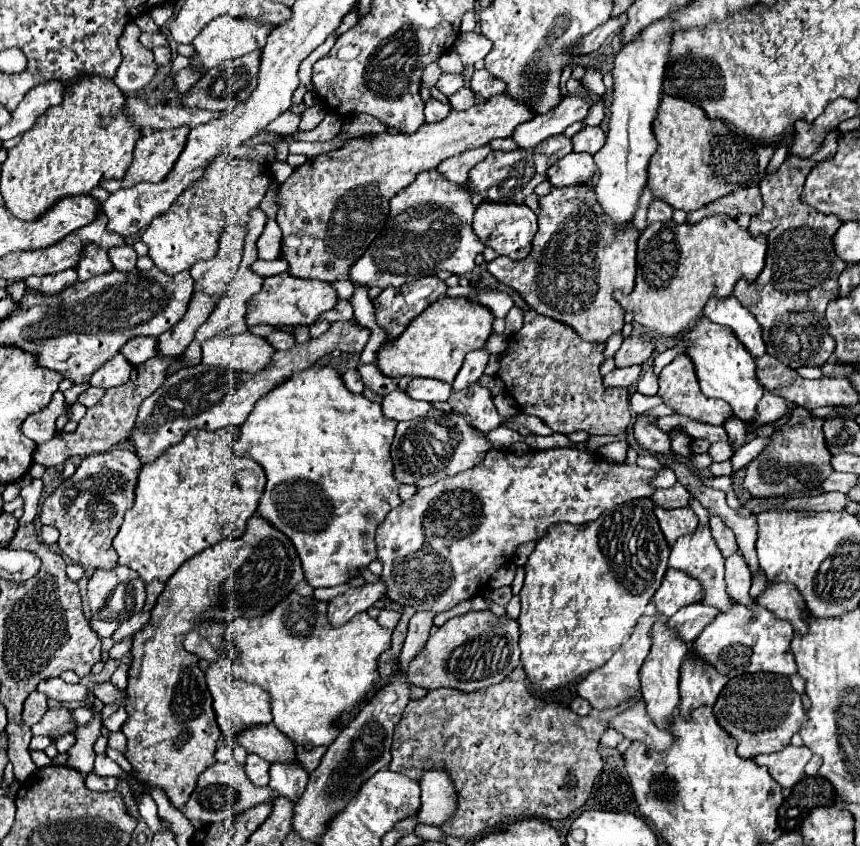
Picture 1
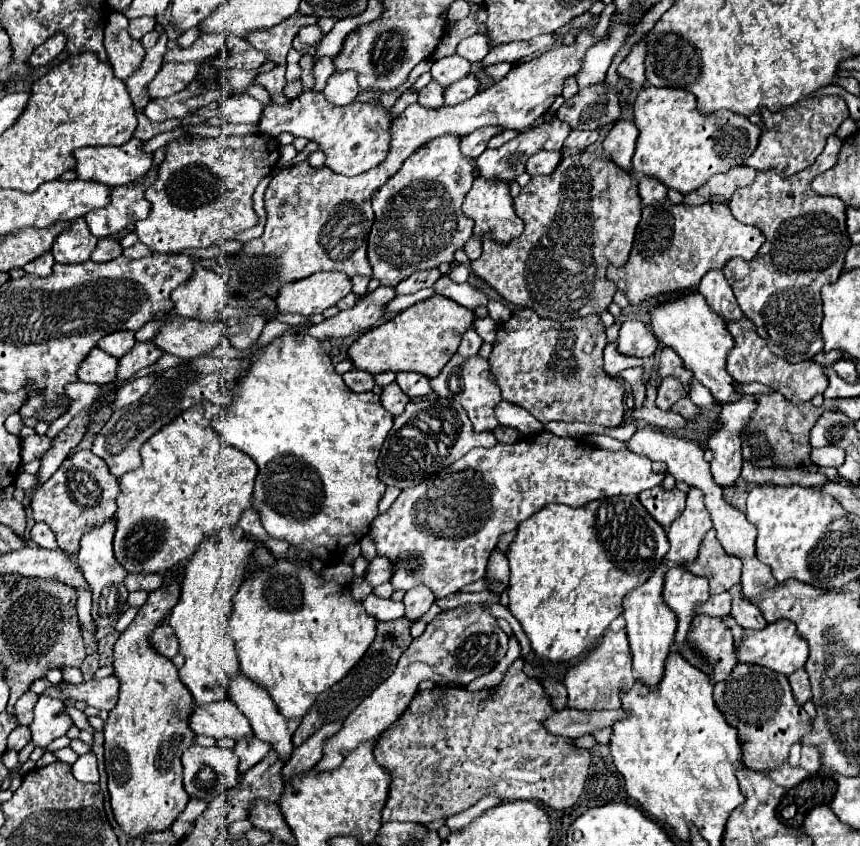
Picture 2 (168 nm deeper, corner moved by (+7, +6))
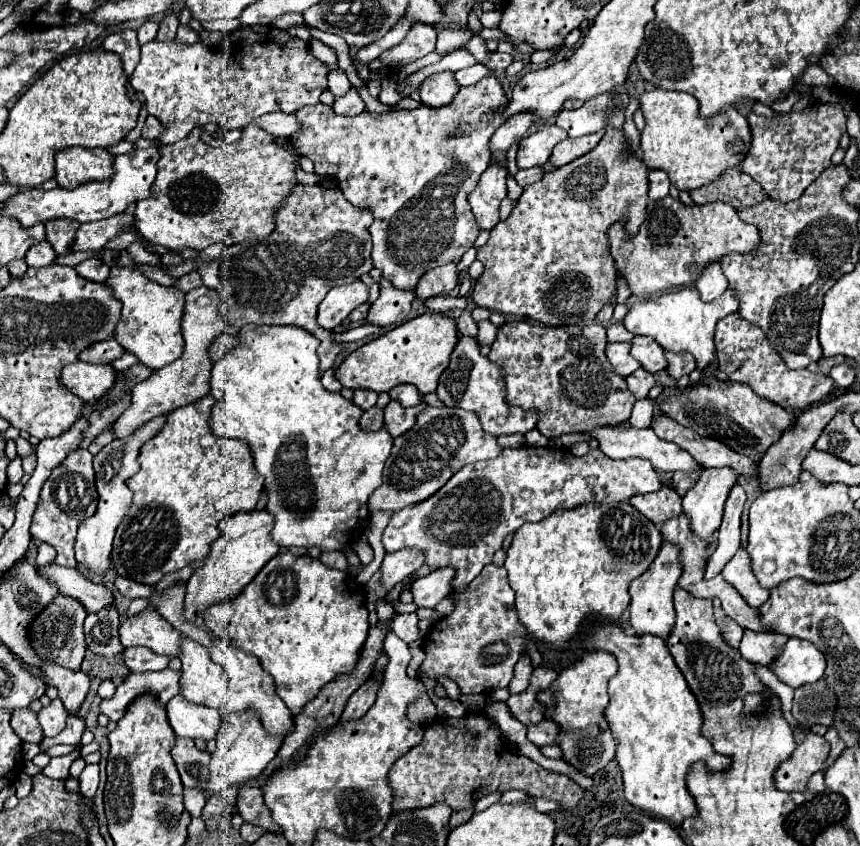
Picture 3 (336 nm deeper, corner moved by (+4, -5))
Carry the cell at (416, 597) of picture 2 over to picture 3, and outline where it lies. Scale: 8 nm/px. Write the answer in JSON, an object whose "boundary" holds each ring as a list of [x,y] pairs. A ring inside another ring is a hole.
{"boundary":[[[442,567],[432,571],[426,577],[420,577],[412,583],[412,597],[416,607],[434,609],[438,601],[442,601],[450,593],[450,579],[454,571],[452,567]]]}

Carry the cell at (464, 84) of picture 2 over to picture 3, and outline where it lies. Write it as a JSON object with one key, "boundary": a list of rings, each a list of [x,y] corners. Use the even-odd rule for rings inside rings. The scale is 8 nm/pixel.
{"boundary":[[[484,77],[482,81],[460,87],[452,105],[434,109],[434,107],[418,107],[418,109],[398,109],[390,113],[372,113],[362,111],[354,117],[342,117],[332,111],[330,105],[316,103],[310,107],[302,107],[294,113],[300,123],[300,131],[296,131],[288,141],[300,151],[300,155],[312,159],[314,171],[318,175],[334,175],[338,187],[344,197],[358,205],[368,207],[374,213],[374,223],[370,225],[372,235],[372,261],[374,267],[382,271],[382,277],[388,279],[396,289],[408,291],[418,285],[418,279],[434,267],[458,263],[462,255],[474,245],[480,229],[468,205],[468,193],[472,193],[478,185],[480,175],[486,171],[490,163],[488,155],[488,139],[504,119],[480,119],[488,109],[496,111],[496,107],[504,107],[506,95],[496,77]],[[456,127],[466,127],[470,133],[452,135]]]}

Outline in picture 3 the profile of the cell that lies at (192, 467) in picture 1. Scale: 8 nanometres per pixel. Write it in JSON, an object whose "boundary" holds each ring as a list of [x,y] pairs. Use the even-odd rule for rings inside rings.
{"boundary":[[[210,395],[180,407],[168,415],[162,431],[146,441],[140,449],[140,471],[128,479],[128,487],[134,493],[132,507],[124,517],[124,523],[116,529],[112,563],[120,577],[134,579],[138,583],[156,585],[166,573],[188,567],[194,561],[202,561],[208,555],[210,543],[218,537],[218,523],[234,511],[252,511],[260,499],[264,479],[258,475],[252,463],[252,455],[246,443],[228,437],[216,437],[208,419],[212,417]]]}

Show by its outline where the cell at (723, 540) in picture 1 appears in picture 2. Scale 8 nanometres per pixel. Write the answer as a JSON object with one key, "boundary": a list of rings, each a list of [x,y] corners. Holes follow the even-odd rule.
{"boundary":[[[709,530],[705,534],[705,540],[701,540],[701,548],[697,552],[697,564],[683,566],[691,574],[705,576],[709,580],[711,596],[721,594],[729,590],[733,584],[739,584],[741,580],[741,560],[735,556],[725,554],[719,540],[715,538],[715,530]]]}

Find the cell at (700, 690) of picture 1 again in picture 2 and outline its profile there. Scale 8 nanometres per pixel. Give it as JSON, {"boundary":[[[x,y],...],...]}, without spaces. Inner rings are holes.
{"boundary":[[[695,616],[693,628],[689,632],[689,642],[703,658],[713,664],[713,684],[725,680],[735,668],[737,658],[733,656],[733,634],[721,618]]]}

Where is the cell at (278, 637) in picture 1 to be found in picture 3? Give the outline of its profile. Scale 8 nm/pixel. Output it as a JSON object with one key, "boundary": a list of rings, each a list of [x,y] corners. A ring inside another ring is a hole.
{"boundary":[[[288,551],[280,555],[284,557],[274,557],[264,565],[260,575],[256,575],[256,579],[248,583],[240,599],[216,603],[216,607],[208,611],[204,621],[206,627],[214,629],[216,635],[226,633],[236,649],[256,655],[262,669],[274,677],[276,693],[280,695],[280,699],[284,699],[292,715],[298,715],[324,685],[340,675],[354,671],[362,647],[368,639],[370,625],[364,587],[354,579],[354,575],[328,569],[320,563],[320,559],[314,557],[294,557]]]}

